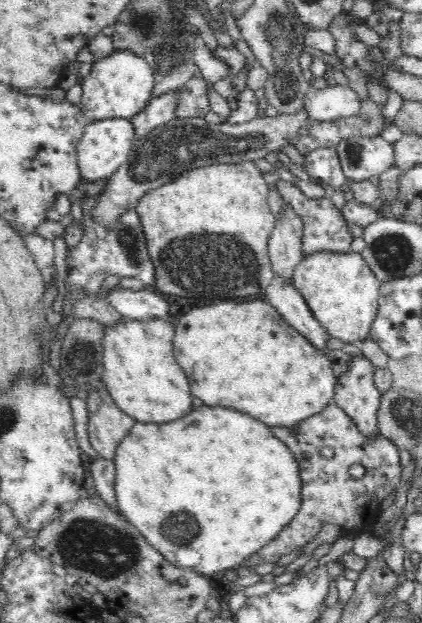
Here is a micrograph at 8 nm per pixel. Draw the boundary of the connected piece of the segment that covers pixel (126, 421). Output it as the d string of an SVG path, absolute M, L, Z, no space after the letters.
M100 382L95 386L86 398L89 441L101 457L113 460L117 444L136 420L120 410Z

